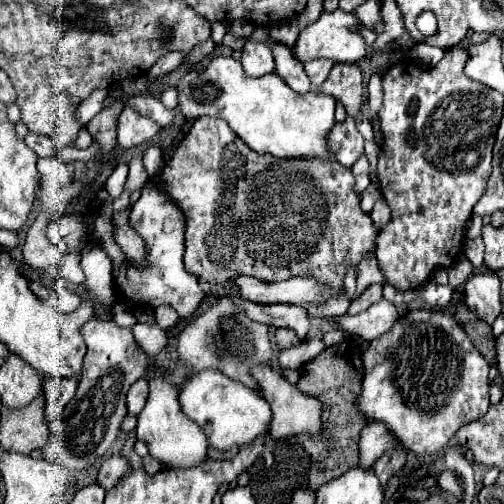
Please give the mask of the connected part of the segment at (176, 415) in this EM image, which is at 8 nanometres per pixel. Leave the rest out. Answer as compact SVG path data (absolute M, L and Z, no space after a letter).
M156 363L150 365L146 373L146 381L148 381L150 393L142 413L138 415L138 427L136 427L138 439L148 441L150 455L160 459L166 467L188 469L198 465L208 451L208 439L204 437L204 431L182 413L178 405L178 389L174 389L172 383L166 383L164 373L156 367Z

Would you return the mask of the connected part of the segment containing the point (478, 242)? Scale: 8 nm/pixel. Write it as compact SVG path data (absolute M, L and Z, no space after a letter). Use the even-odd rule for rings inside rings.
M480 237L470 239L468 245L466 245L466 257L476 267L476 271L478 271L478 267L482 267L482 255L484 255L484 243L482 243L482 239Z

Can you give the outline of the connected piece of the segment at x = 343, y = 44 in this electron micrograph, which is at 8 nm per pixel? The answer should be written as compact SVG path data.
M336 9L332 13L322 11L320 17L310 23L308 27L304 27L296 39L296 45L292 47L294 57L298 57L298 61L312 61L312 59L330 59L334 63L358 63L364 55L366 55L366 43L358 33L358 19L354 17L354 13L344 13L342 9Z

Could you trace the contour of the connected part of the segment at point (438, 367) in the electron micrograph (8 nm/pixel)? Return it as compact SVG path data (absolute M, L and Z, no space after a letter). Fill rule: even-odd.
M414 309L414 311L406 311L402 317L398 317L396 325L392 325L392 329L388 333L384 333L384 337L378 337L374 339L368 349L364 351L364 379L362 379L362 391L360 391L360 399L356 399L356 405L360 409L360 413L364 413L364 419L368 423L372 421L382 421L388 429L388 433L406 449L406 451L412 451L416 455L432 455L436 453L438 449L446 447L450 443L450 439L454 437L454 433L464 427L466 423L472 423L476 419L480 419L488 409L490 409L490 395L488 395L488 389L490 389L490 379L488 379L488 361L480 355L480 351L476 351L476 347L472 345L472 341L468 339L466 331L462 329L462 325L450 315L450 313L444 313L440 309Z

